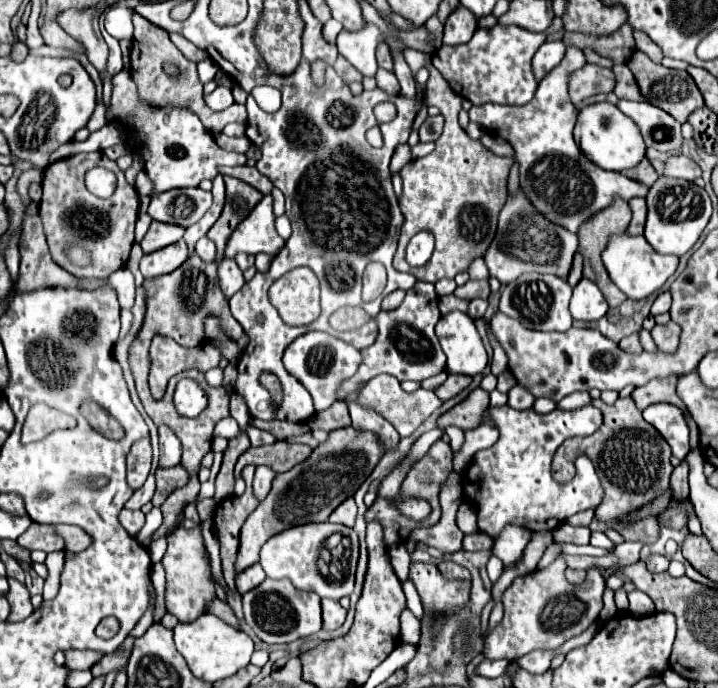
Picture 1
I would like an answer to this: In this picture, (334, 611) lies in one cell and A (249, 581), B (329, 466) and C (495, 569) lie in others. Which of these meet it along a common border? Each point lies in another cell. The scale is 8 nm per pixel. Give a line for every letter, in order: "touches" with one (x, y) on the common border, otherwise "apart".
A: apart
B: apart
C: apart

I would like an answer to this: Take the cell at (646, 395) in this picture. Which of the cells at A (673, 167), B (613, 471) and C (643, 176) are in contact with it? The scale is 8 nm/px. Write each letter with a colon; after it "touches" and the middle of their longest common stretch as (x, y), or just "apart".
A: apart
B: touches (636, 404)
C: apart

